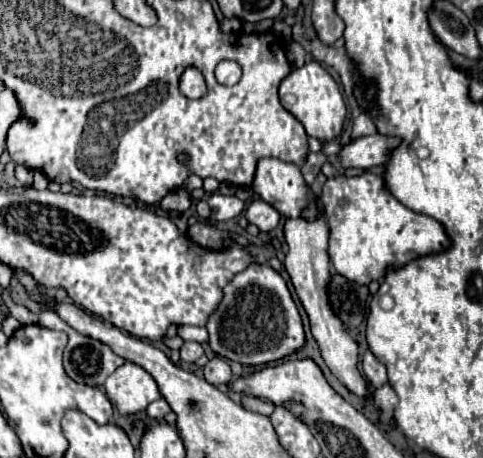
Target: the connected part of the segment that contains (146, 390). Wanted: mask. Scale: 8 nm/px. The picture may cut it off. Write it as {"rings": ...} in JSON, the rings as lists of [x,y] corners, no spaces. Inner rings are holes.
{"rings":[[[126,362],[116,368],[106,378],[104,390],[120,414],[138,414],[162,396],[154,378],[134,362]]]}

